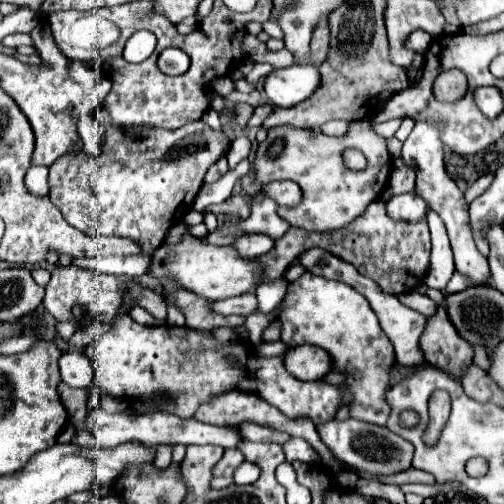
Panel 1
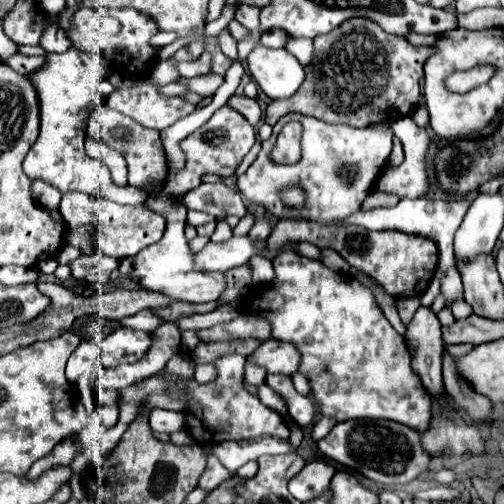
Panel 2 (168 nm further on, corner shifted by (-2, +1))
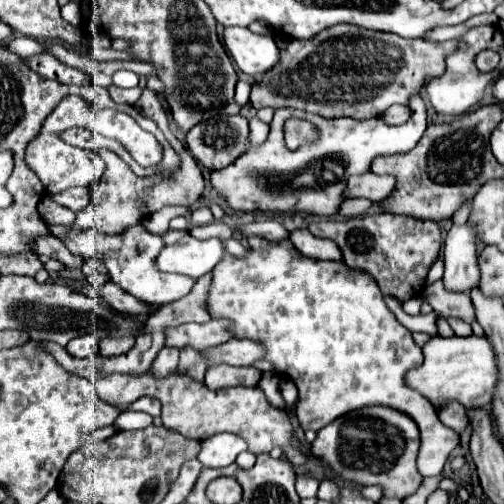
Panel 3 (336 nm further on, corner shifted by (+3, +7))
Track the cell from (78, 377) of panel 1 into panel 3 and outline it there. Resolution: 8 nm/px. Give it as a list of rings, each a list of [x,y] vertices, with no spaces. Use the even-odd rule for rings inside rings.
[[[85,335],[85,337],[75,337],[71,343],[67,343],[65,349],[67,349],[67,353],[71,353],[71,357],[85,359],[99,351],[99,343],[93,335]]]

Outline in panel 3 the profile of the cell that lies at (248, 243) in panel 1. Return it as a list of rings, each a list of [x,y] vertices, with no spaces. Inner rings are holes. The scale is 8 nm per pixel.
[[[185,235],[175,245],[167,245],[157,257],[157,267],[165,273],[181,273],[193,279],[213,271],[213,267],[225,255],[225,241],[207,239],[199,241],[191,235]]]

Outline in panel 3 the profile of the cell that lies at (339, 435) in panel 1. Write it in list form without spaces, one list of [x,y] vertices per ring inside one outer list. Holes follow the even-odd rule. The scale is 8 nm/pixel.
[[[363,407],[343,417],[337,417],[335,421],[331,421],[329,425],[317,431],[317,439],[311,445],[311,455],[321,459],[333,475],[339,475],[351,483],[381,485],[387,497],[397,497],[397,499],[405,499],[407,495],[415,493],[423,483],[423,477],[415,465],[417,453],[419,453],[419,429],[415,421],[409,415],[389,407]]]

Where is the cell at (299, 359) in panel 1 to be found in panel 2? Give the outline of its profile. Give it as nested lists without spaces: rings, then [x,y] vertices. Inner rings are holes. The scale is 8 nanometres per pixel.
[[[276,339],[260,343],[260,347],[248,359],[264,367],[268,373],[284,373],[284,375],[296,373],[300,365],[300,353],[296,351],[296,347]]]

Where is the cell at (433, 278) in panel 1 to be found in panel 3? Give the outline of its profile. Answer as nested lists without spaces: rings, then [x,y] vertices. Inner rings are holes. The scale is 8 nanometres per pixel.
[[[435,281],[431,287],[427,287],[427,291],[423,293],[423,299],[431,303],[433,311],[441,317],[459,317],[467,323],[475,321],[473,315],[473,305],[469,295],[465,293],[451,293],[443,281]]]

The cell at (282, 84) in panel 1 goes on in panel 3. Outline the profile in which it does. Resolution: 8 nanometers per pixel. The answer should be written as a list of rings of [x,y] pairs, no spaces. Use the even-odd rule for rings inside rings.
[[[229,27],[225,29],[223,43],[239,69],[257,81],[267,69],[273,69],[279,63],[279,47],[271,35],[257,35],[243,27]]]

